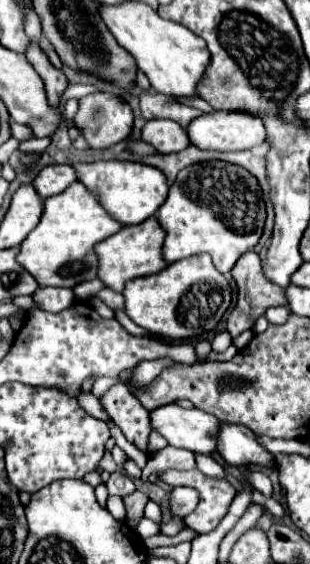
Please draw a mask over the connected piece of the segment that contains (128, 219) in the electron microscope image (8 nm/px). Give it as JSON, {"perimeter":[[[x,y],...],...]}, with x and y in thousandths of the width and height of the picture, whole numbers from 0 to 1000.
{"perimeter":[[[319,284],[294,291],[235,291],[255,323],[268,323],[294,340],[313,348],[313,355],[332,362],[332,369],[384,390],[397,401],[448,397],[474,387],[487,387],[513,365],[539,351],[539,316],[513,298],[494,298],[481,291],[455,287],[390,287],[390,284]]]}

